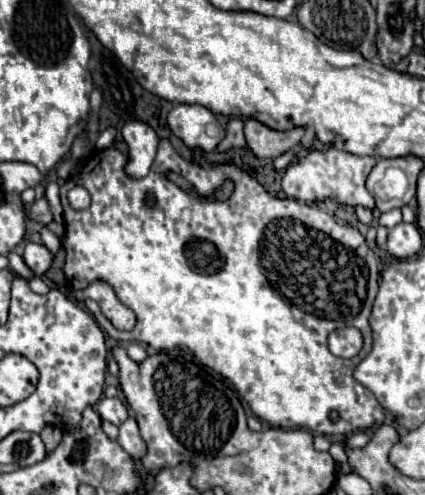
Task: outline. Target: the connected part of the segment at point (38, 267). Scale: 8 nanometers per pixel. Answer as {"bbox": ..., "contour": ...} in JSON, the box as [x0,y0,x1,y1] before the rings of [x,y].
{"bbox":[23,241,53,277],"contour":[[[27,241],[25,249],[23,249],[23,261],[27,263],[27,267],[29,267],[37,277],[41,277],[41,275],[51,267],[53,255],[47,251],[47,247],[45,247],[43,243]]]}

